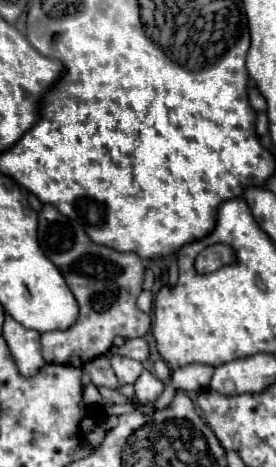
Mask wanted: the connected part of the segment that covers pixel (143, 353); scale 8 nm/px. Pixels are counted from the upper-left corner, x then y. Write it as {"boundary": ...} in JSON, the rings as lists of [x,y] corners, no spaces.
{"boundary":[[[129,339],[125,341],[123,347],[113,347],[111,351],[125,355],[129,359],[135,359],[135,361],[145,361],[149,357],[149,345],[145,339]]]}

